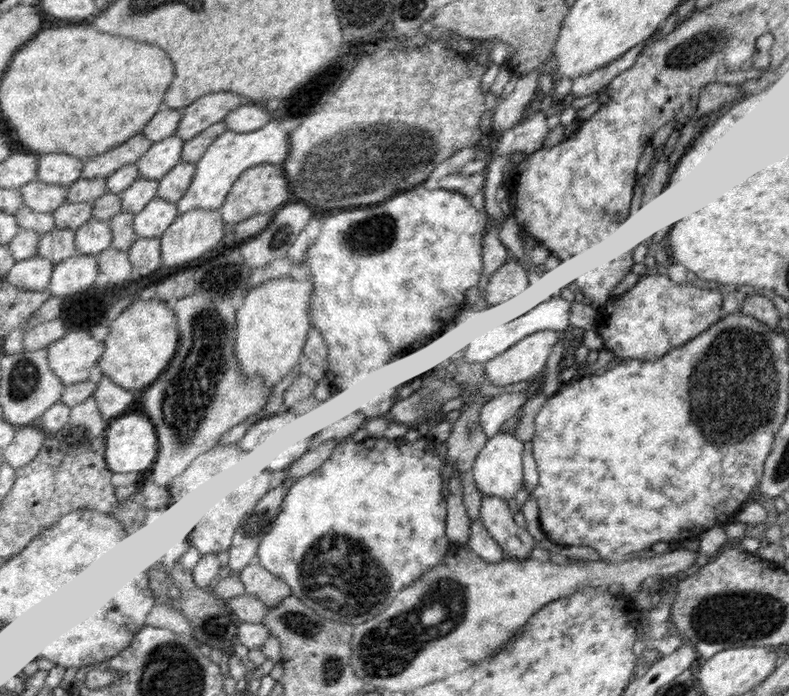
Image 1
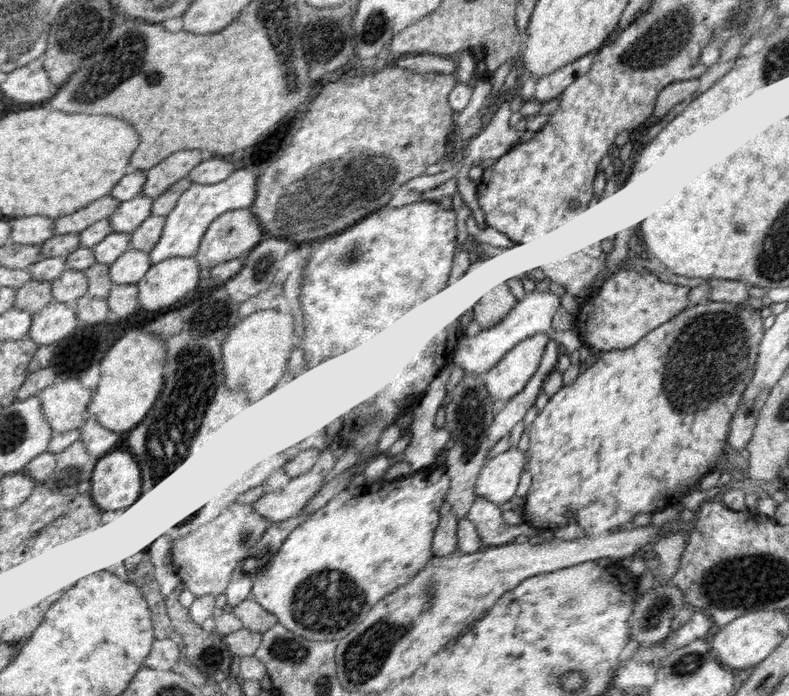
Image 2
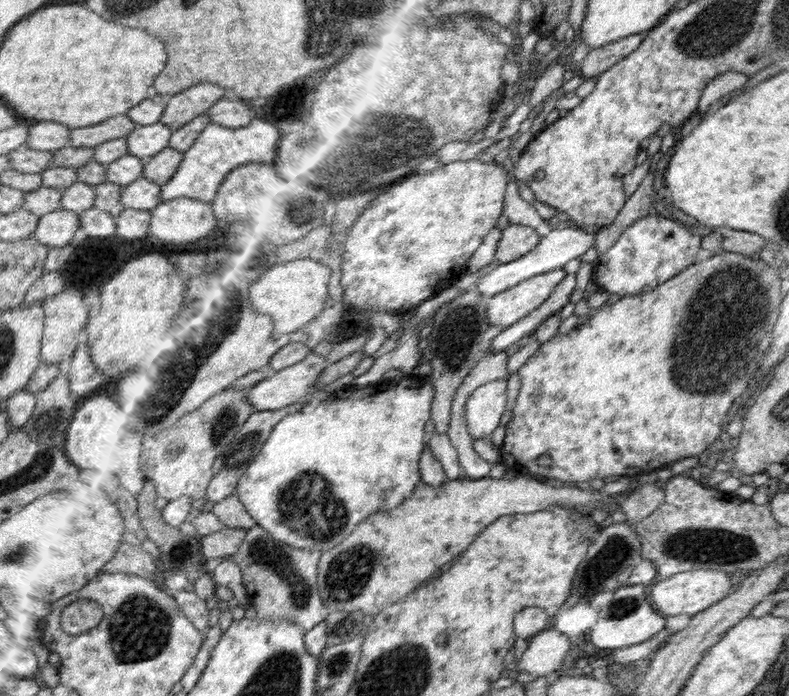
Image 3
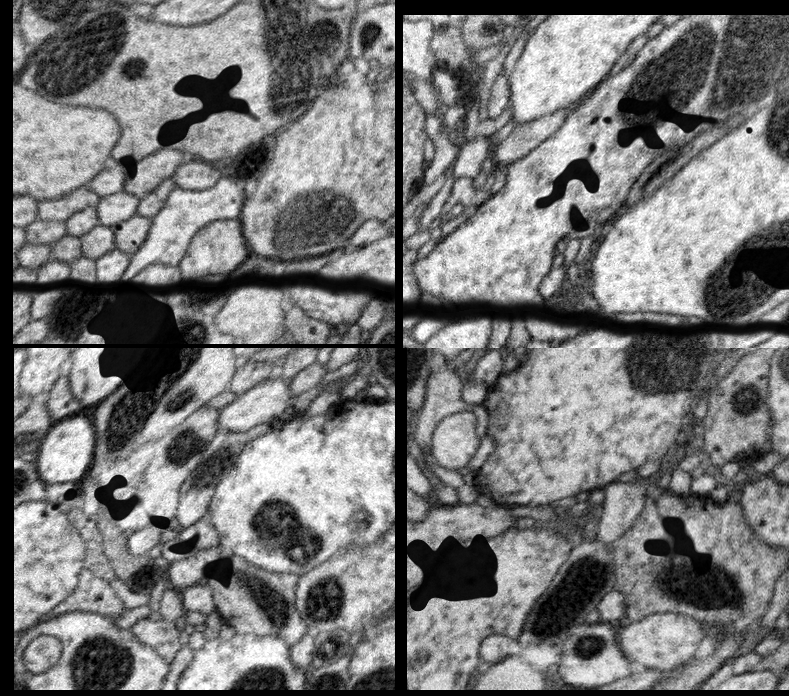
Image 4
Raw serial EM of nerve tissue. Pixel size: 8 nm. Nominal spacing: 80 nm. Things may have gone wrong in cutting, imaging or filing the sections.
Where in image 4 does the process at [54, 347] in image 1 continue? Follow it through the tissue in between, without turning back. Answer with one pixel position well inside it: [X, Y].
[45, 357]

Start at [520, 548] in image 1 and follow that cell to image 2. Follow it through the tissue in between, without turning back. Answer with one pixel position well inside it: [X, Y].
[487, 514]

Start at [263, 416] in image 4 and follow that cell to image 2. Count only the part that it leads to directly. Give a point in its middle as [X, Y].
[289, 503]

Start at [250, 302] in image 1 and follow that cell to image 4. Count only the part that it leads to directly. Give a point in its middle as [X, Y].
[254, 313]

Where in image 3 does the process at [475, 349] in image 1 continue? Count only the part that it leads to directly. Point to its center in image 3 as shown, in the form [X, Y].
[558, 248]

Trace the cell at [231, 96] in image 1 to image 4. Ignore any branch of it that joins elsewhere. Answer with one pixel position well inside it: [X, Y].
[145, 176]

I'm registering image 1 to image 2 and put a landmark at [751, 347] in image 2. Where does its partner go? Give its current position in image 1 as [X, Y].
[787, 378]

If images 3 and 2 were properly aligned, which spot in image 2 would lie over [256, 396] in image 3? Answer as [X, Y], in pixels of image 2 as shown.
[275, 506]

